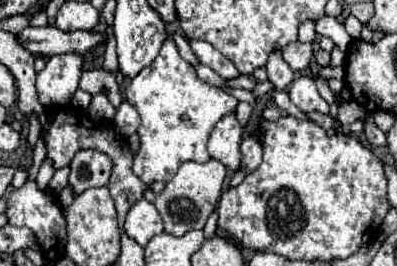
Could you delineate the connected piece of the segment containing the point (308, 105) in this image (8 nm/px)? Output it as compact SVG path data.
M301 76L297 78L295 82L291 82L289 86L289 98L291 102L303 112L303 114L309 114L309 112L323 112L323 114L329 114L329 104L319 96L317 88L315 88L315 82L311 76Z

